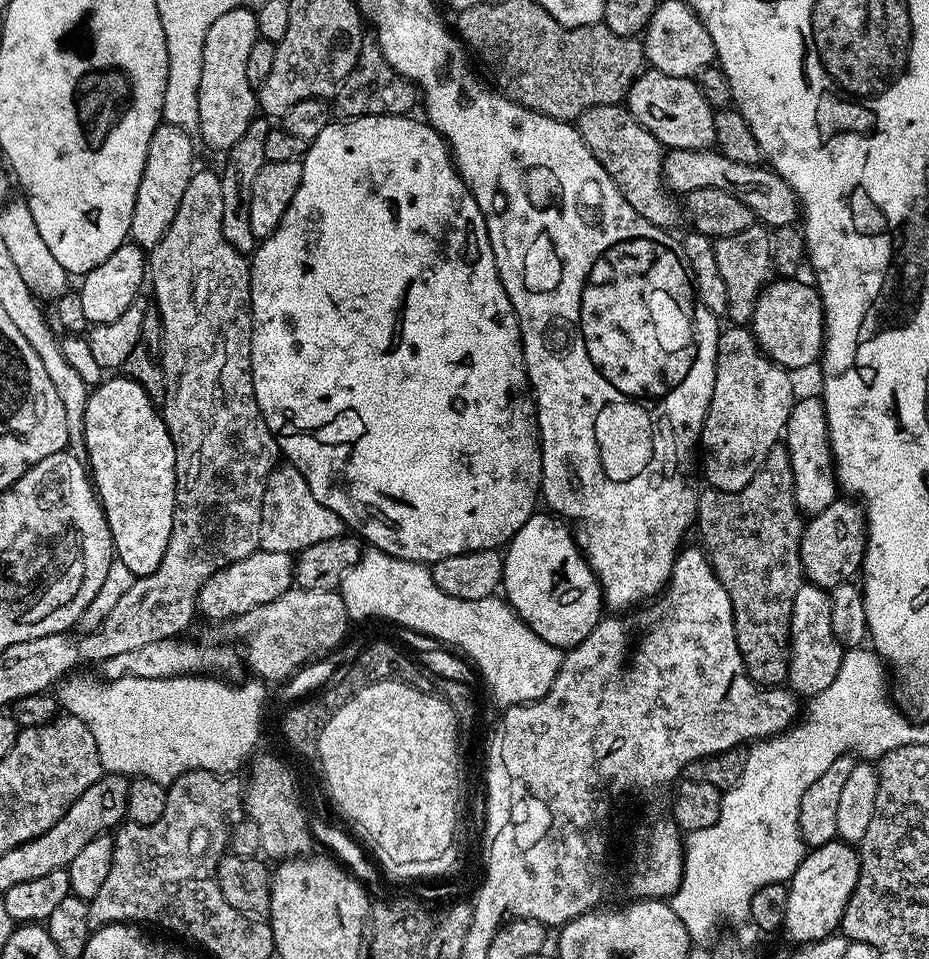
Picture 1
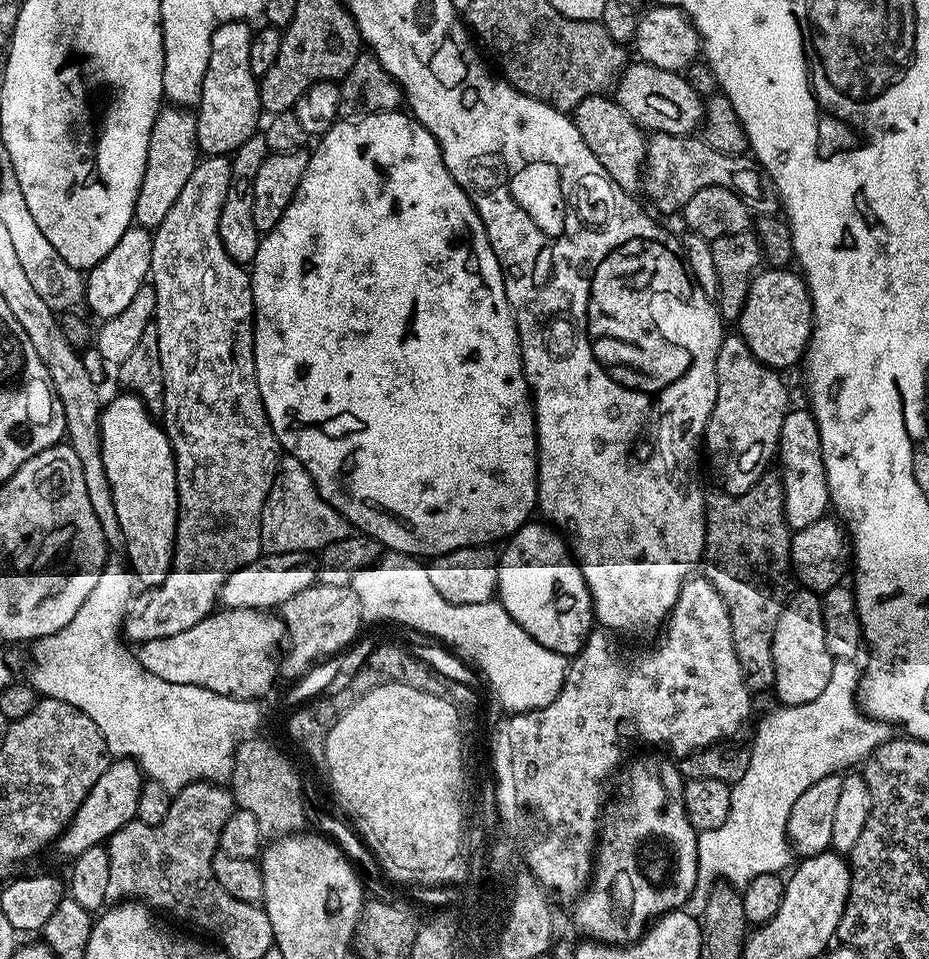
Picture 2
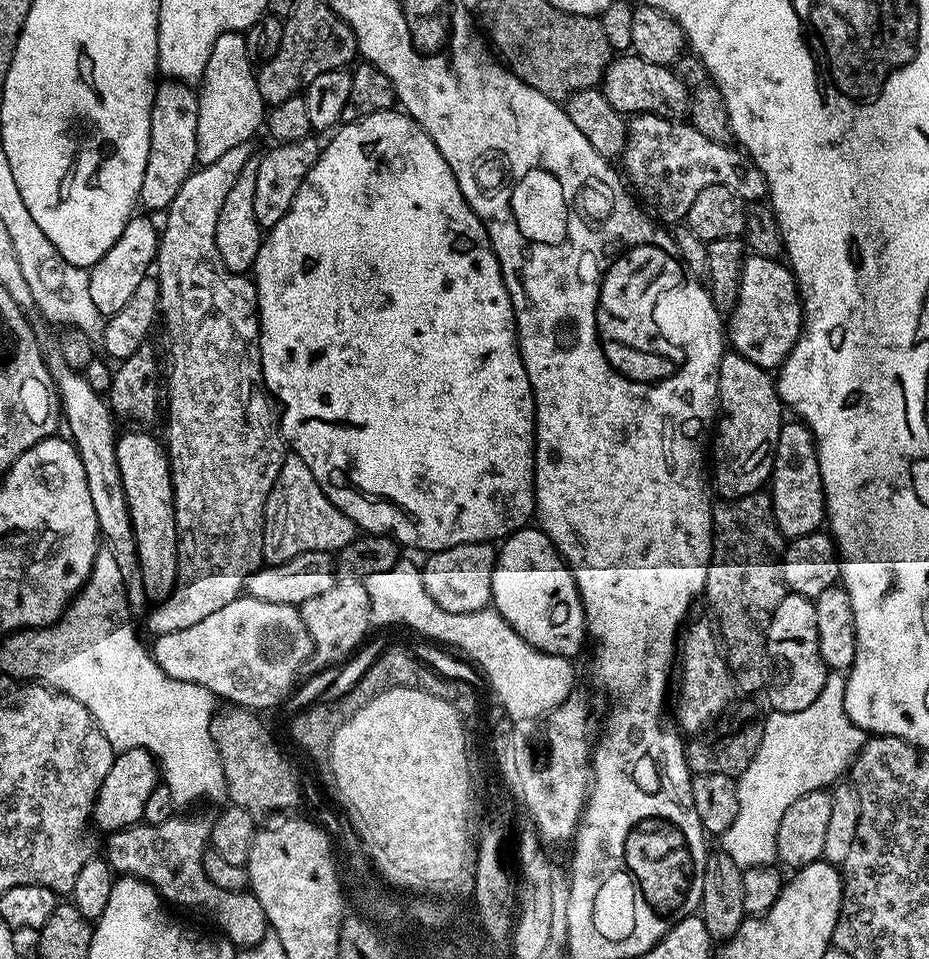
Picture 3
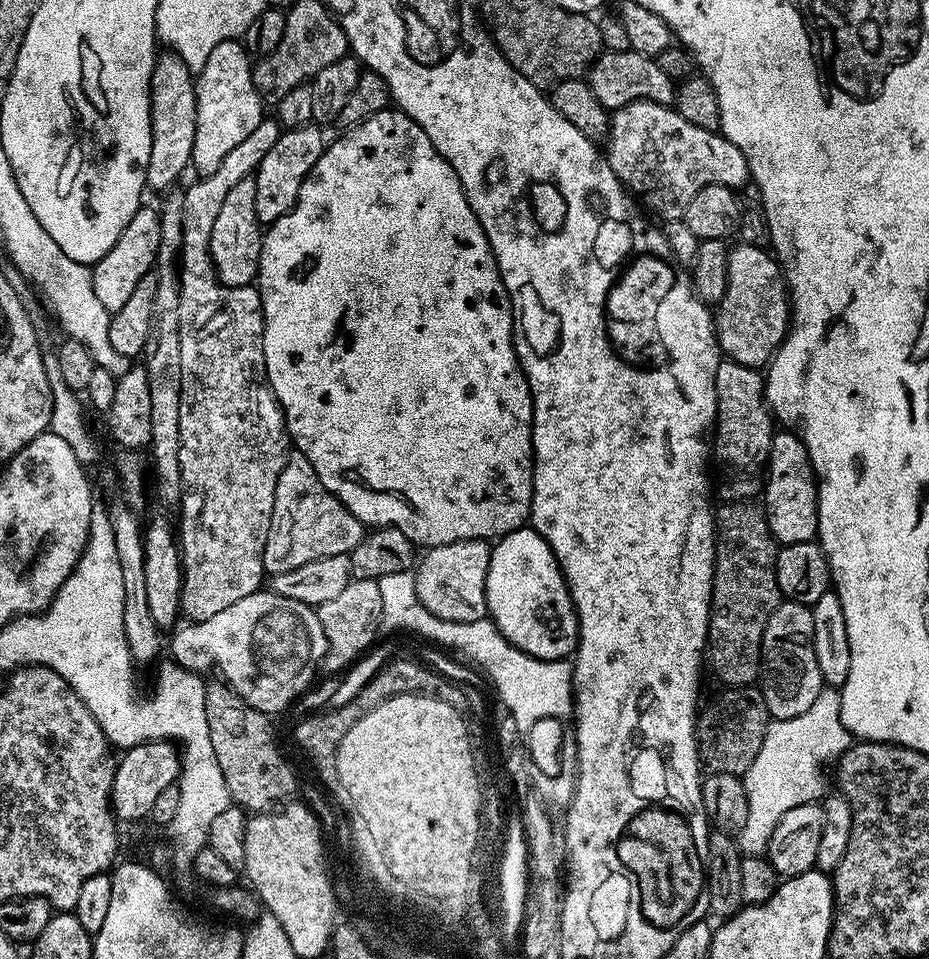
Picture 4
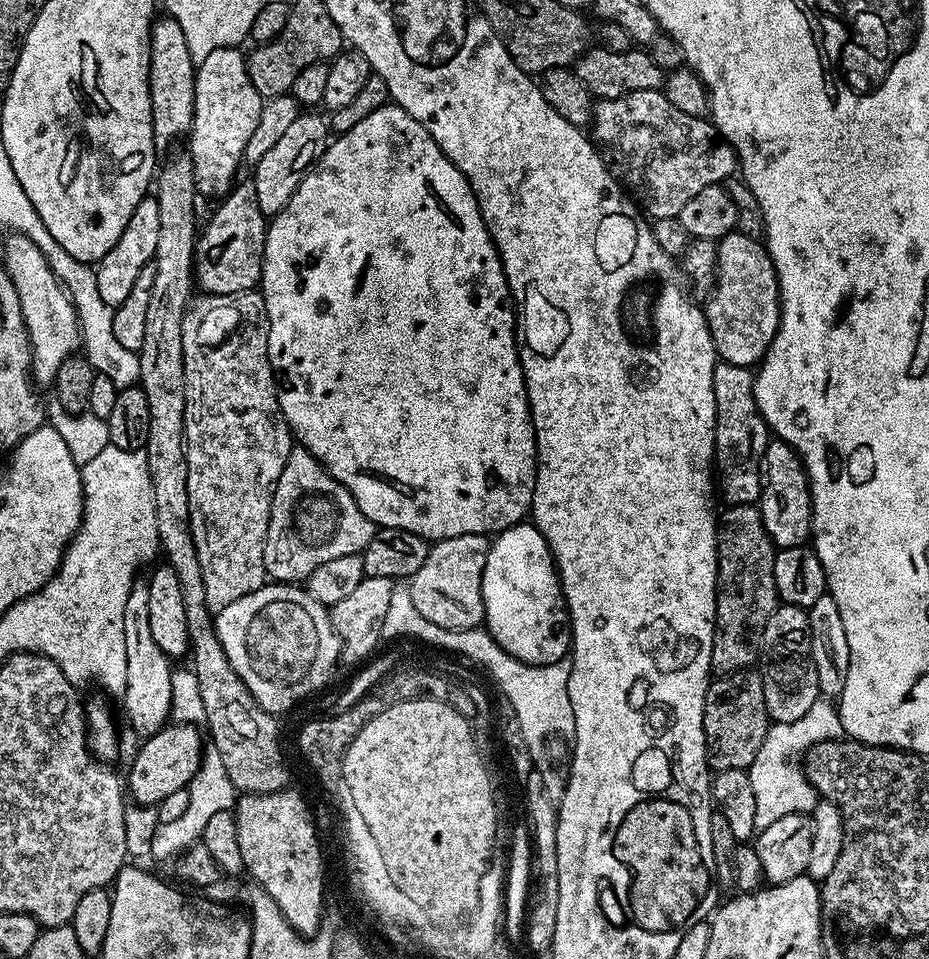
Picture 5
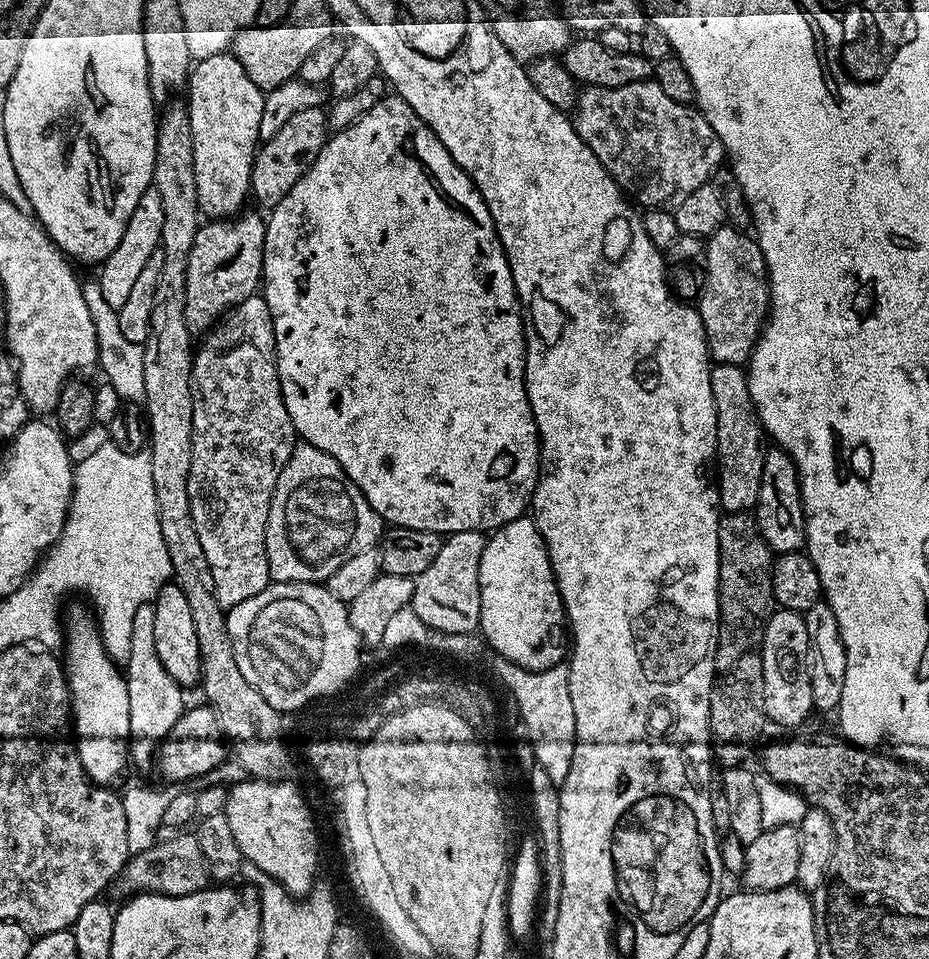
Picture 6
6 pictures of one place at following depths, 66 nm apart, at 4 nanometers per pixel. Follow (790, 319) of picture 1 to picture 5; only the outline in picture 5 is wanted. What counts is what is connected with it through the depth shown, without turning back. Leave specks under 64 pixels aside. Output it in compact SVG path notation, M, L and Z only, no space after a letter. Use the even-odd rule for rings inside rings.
M739 230L726 234L715 245L716 286L711 289L708 304L703 305L704 317L708 319L710 338L714 342L717 357L723 363L752 368L759 365L768 352L770 342L774 342L780 328L780 283L768 257L768 249L757 237L747 236Z

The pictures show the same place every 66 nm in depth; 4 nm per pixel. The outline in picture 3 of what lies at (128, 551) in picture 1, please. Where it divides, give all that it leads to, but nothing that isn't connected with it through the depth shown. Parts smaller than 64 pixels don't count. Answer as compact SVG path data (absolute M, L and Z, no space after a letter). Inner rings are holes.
M138 430L142 432L128 432L119 437L116 442L116 458L118 460L118 470L120 471L120 477L122 478L122 486L124 487L124 493L126 494L126 502L128 503L128 509L130 510L130 522L132 523L132 529L134 530L134 542L138 546L138 566L142 570L142 586L146 590L149 601L159 602L168 597L174 590L176 585L176 575L178 574L178 538L180 535L176 532L176 507L174 506L174 497L172 497L172 465L168 459L168 454L163 443L160 444L154 437L148 433L148 430Z

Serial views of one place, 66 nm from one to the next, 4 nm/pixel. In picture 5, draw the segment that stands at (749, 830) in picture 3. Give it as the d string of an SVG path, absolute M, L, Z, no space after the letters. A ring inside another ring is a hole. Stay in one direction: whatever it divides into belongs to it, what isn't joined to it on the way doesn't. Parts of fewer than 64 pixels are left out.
M828 698L816 700L814 706L810 706L810 710L806 710L806 714L802 714L802 718L794 722L769 723L768 733L762 742L762 750L758 750L758 758L754 758L752 765L746 769L750 778L750 787L754 789L754 818L757 829L771 826L772 823L778 822L778 818L786 818L786 814L795 812L810 814L816 809L818 797L814 786L806 778L802 767L802 757L812 745L827 740L839 740L843 736L844 727L840 721L840 709Z

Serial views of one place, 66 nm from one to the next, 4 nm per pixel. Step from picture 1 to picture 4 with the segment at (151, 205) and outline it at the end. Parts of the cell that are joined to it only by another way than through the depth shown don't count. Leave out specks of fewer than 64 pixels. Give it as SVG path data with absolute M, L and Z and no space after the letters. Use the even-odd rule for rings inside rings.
M168 50L157 55L156 65L152 67L152 149L150 150L150 162L146 170L148 179L147 187L159 194L169 191L168 188L188 168L192 160L192 151L198 147L196 138L196 80L194 73L188 69L186 62L178 58L176 53Z

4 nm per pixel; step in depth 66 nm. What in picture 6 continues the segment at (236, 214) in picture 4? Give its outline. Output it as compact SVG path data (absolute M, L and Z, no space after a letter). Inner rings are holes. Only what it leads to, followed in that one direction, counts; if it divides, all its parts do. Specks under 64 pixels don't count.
M241 211L231 218L213 219L201 226L198 234L194 234L194 246L190 246L190 258L186 261L186 322L193 333L207 333L219 321L216 319L220 315L223 317L231 313L241 302L257 295L261 287L264 275L266 220L263 215L259 216L261 215L259 211L256 211L257 213L248 211Z

